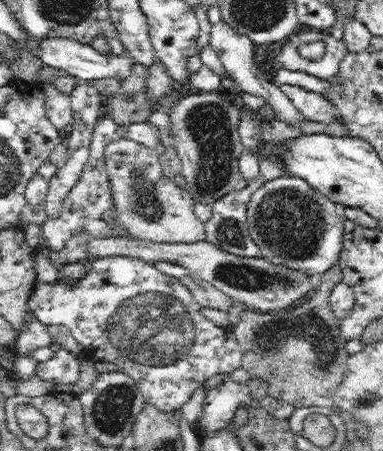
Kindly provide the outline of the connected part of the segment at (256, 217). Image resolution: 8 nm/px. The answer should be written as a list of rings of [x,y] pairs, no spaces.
[[[280,177],[271,180],[268,184],[265,184],[262,188],[259,188],[253,196],[251,196],[249,205],[248,205],[248,230],[250,231],[252,240],[257,244],[257,247],[260,249],[261,257],[265,260],[272,262],[273,264],[285,265],[289,268],[295,270],[299,267],[301,272],[304,272],[307,276],[318,275],[321,277],[326,270],[329,270],[333,264],[338,262],[339,253],[342,252],[343,249],[343,236],[345,236],[344,230],[344,220],[345,217],[340,217],[337,215],[336,205],[328,200],[323,194],[313,190],[313,188],[309,187],[302,180],[298,180],[295,177]]]

